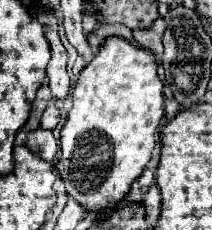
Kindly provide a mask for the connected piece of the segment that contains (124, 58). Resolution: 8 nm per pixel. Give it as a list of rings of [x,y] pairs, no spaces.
[[[106,39],[94,59],[80,71],[78,83],[72,91],[70,117],[60,133],[60,163],[58,171],[66,183],[72,199],[82,203],[88,211],[112,211],[118,201],[130,191],[134,179],[140,177],[152,157],[156,145],[156,131],[164,119],[164,83],[158,77],[158,63],[152,51],[134,45],[126,39]]]

